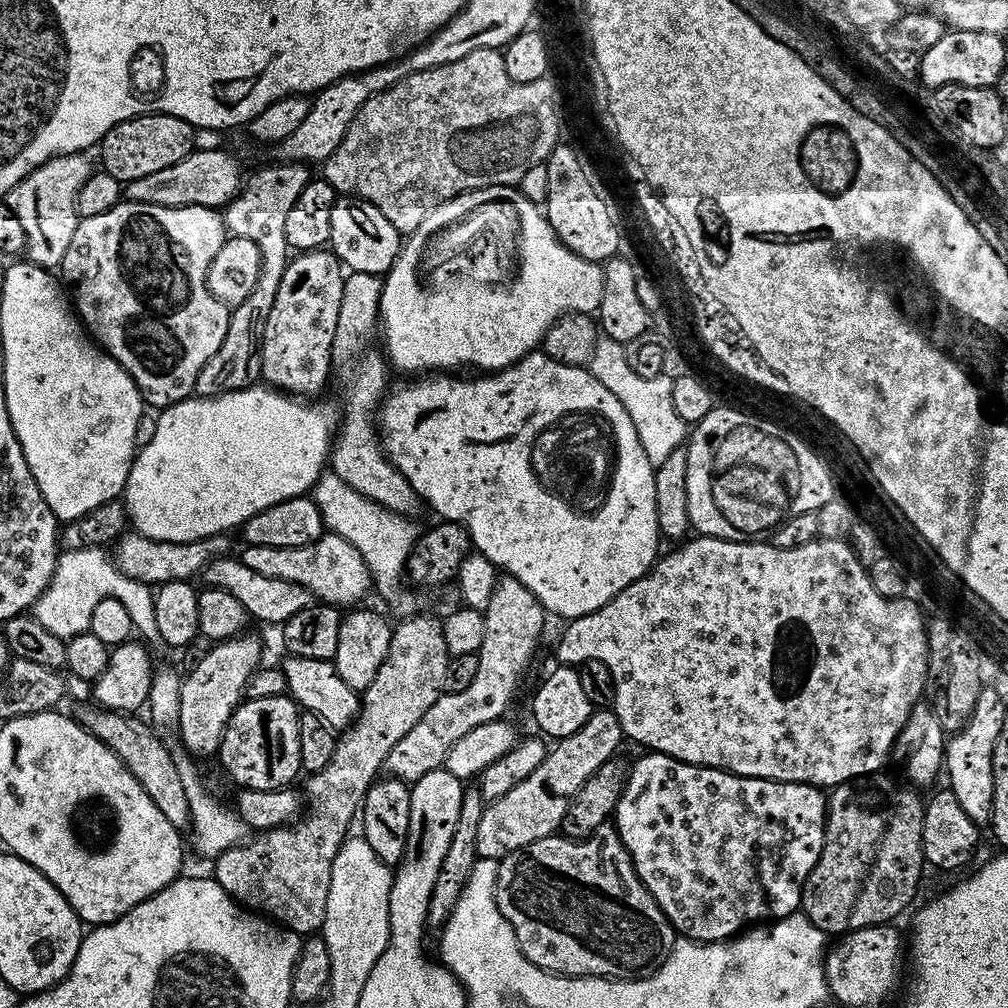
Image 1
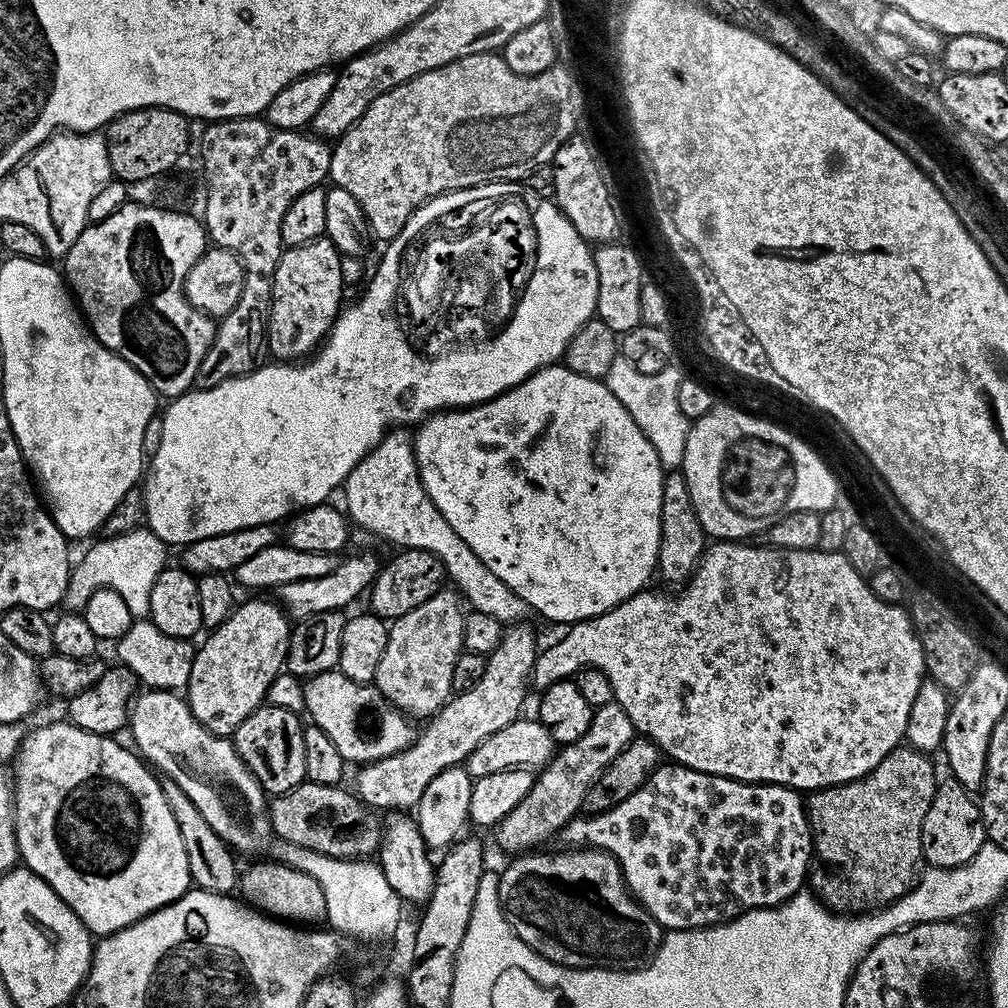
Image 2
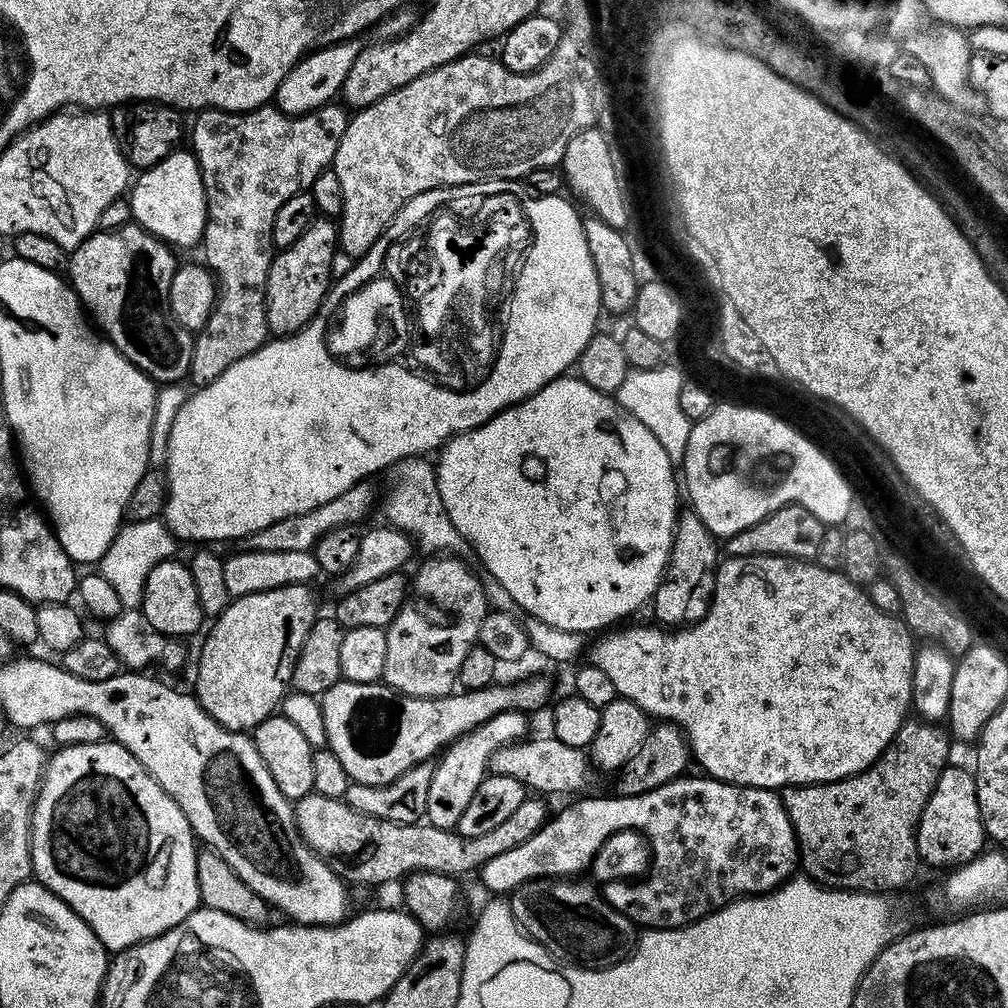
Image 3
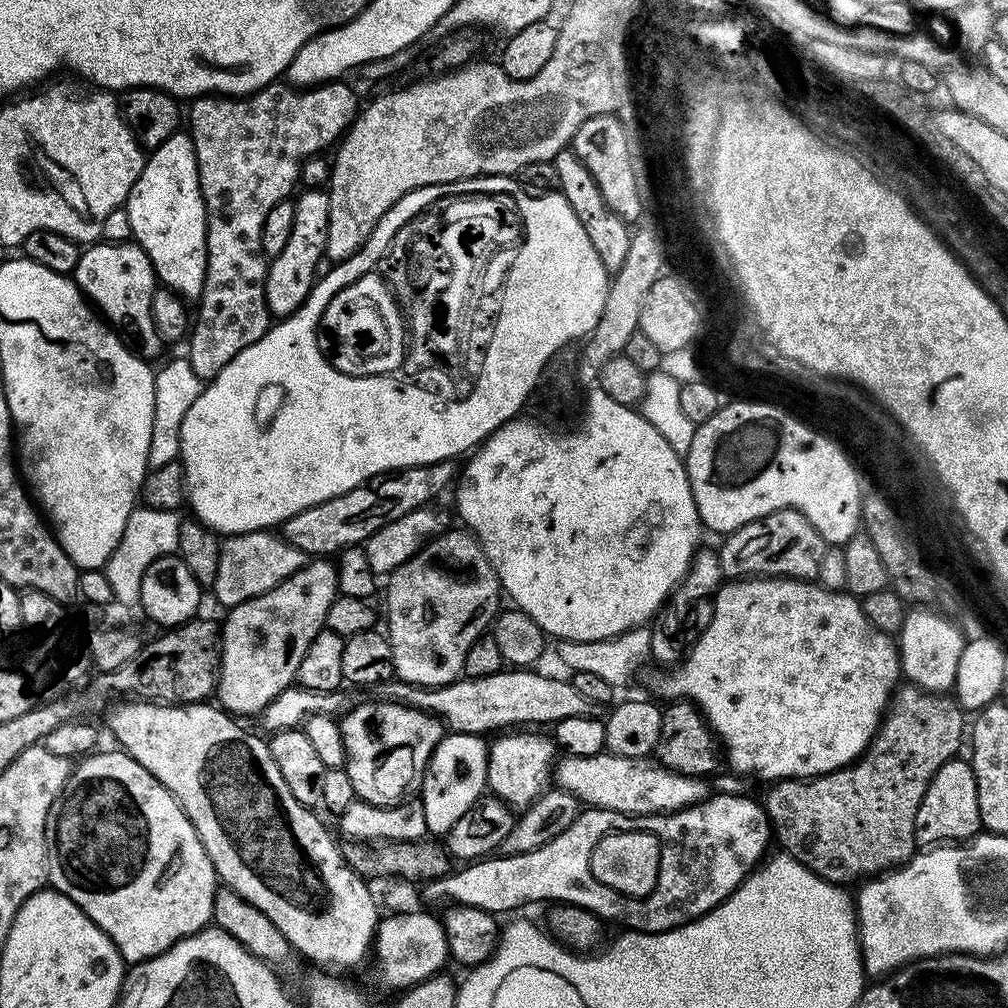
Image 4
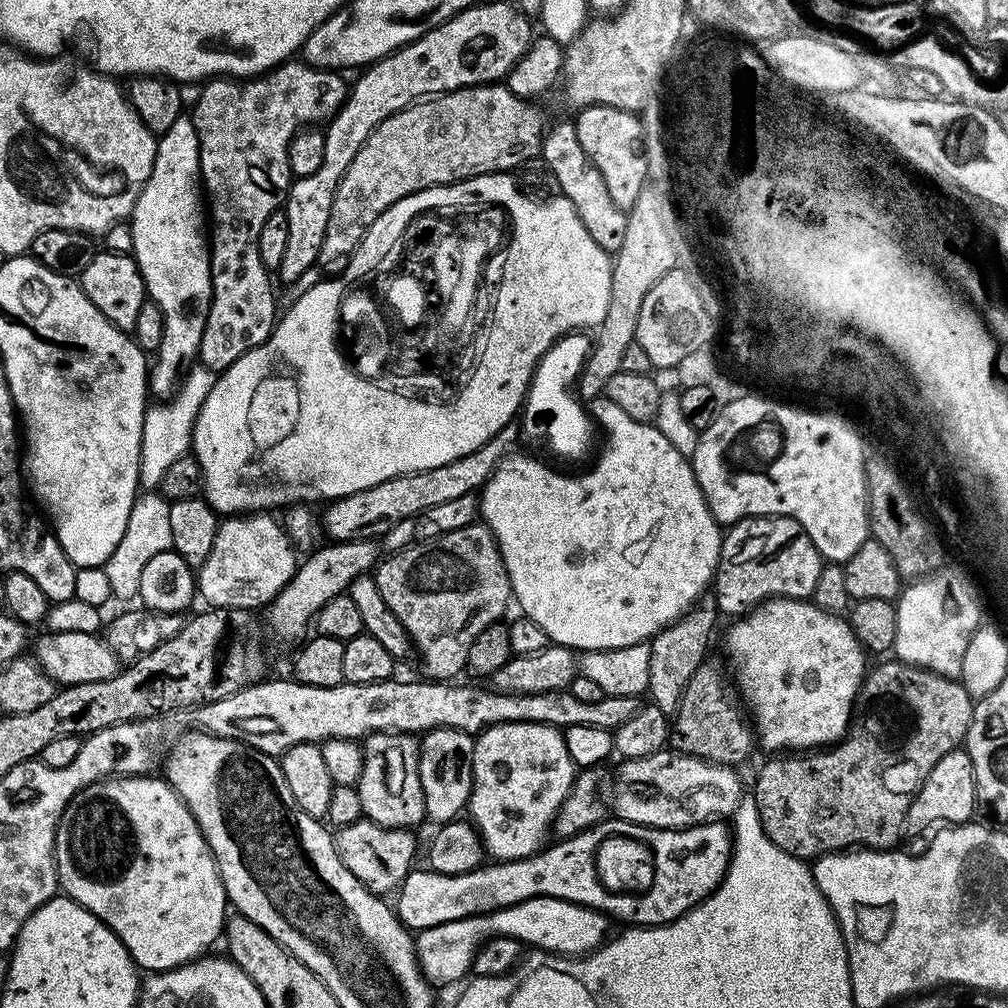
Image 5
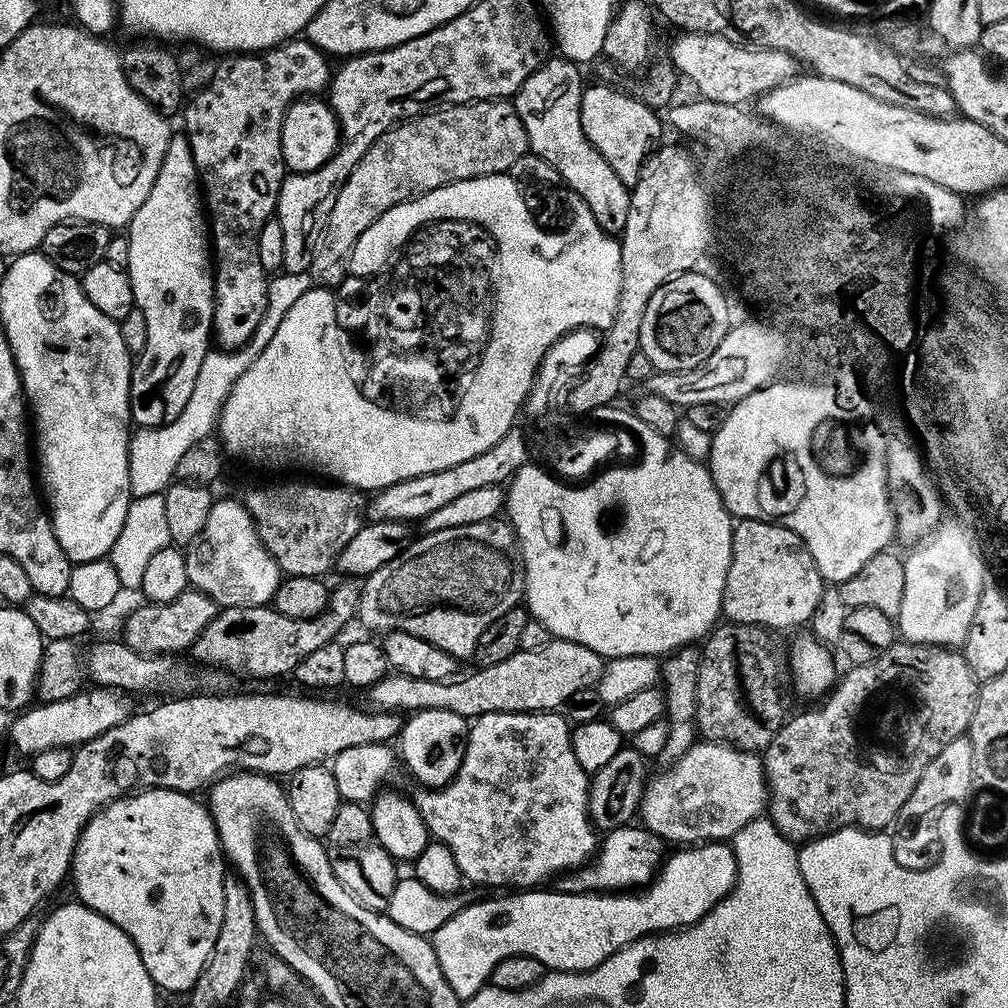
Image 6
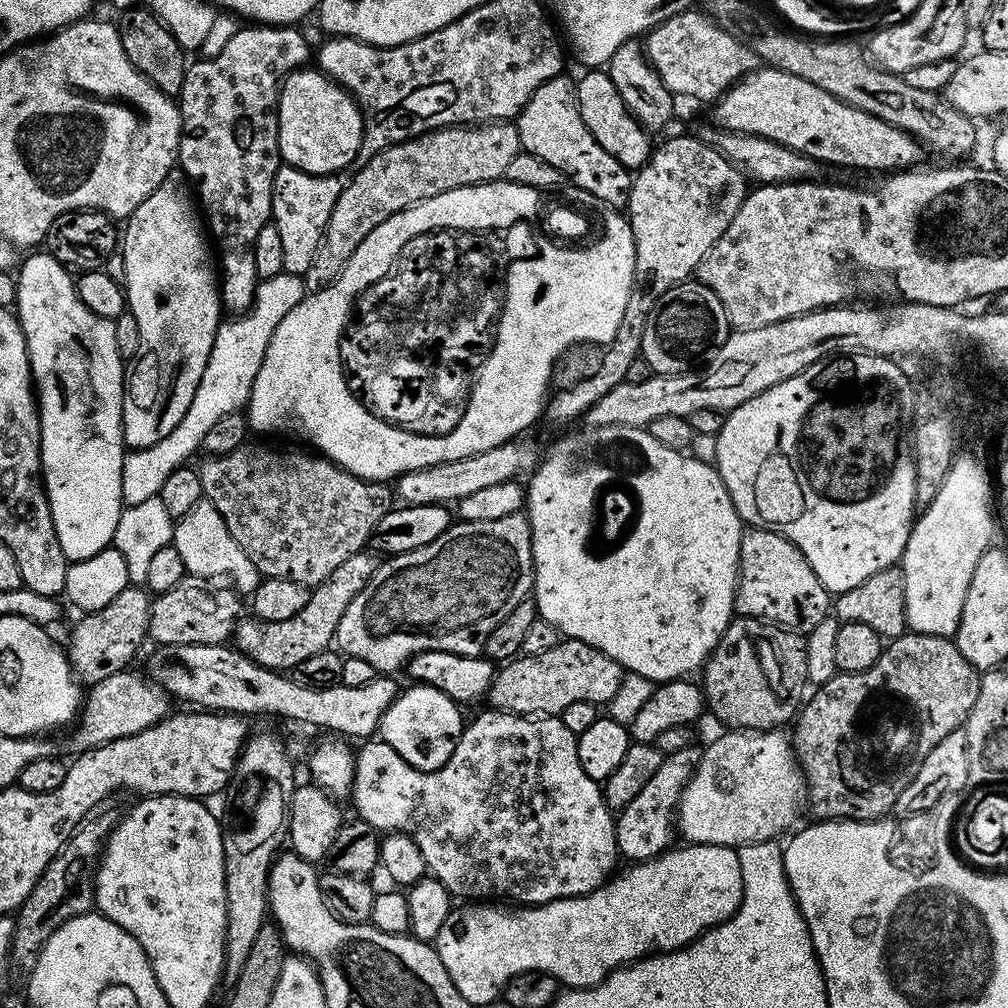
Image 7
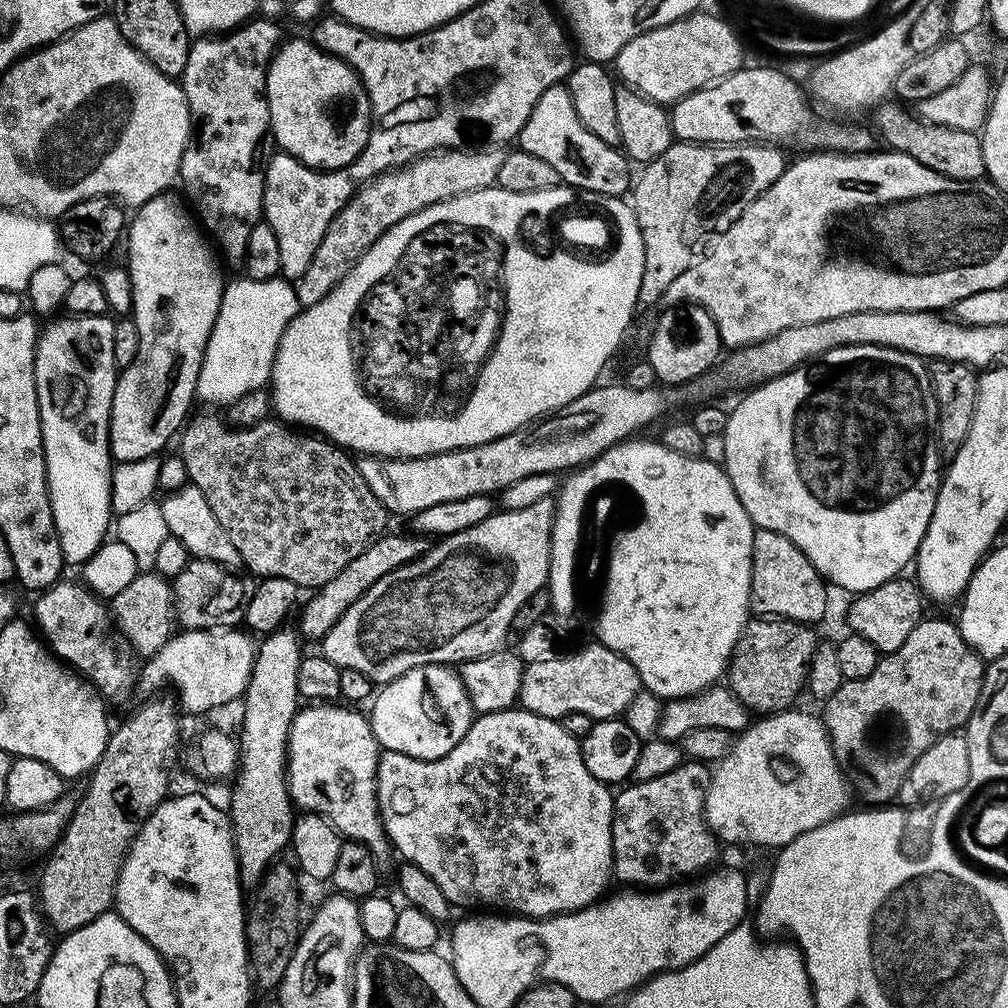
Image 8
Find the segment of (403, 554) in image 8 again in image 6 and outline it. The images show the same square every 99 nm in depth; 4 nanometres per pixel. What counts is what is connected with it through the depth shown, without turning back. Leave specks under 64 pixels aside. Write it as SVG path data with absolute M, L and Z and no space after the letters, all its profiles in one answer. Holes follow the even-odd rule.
M344 578L341 581L337 588L331 589L326 610L322 610L322 614L318 614L314 618L286 618L286 614L278 614L276 609L271 606L220 608L214 622L210 622L210 626L206 626L206 630L202 630L202 634L193 642L190 649L190 656L193 656L191 659L197 665L209 664L212 670L225 668L226 671L233 672L236 676L253 676L256 680L268 680L271 676L284 676L287 672L288 675L295 673L298 662L302 662L302 658L306 658L306 654L333 643L339 637L336 635L352 619L357 619L360 611L361 581L356 578Z

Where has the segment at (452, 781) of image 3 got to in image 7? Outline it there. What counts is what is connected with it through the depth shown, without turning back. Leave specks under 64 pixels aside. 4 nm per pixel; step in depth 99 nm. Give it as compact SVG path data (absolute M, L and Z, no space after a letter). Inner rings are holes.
M413 683L411 687L397 695L390 710L386 710L378 732L388 745L406 758L406 762L410 762L410 766L423 772L433 772L445 764L450 754L454 754L464 733L466 719L460 713L463 712L461 705L442 694L442 690L429 684Z

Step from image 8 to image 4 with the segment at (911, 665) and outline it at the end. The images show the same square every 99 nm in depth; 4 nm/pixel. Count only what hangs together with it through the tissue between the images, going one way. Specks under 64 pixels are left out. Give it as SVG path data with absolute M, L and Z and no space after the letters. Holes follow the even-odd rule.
M900 686L893 691L887 705L886 711L876 729L876 737L868 743L866 751L844 768L834 770L825 776L814 776L806 780L777 780L771 785L768 797L763 797L764 813L768 815L771 835L781 844L783 851L794 857L802 866L806 866L816 876L828 880L837 886L855 885L869 878L875 878L889 870L895 870L902 864L907 864L917 851L916 835L914 834L914 818L918 818L918 806L922 806L922 794L926 794L926 786L930 786L930 778L938 774L938 770L947 760L953 759L960 748L960 743L966 740L966 724L964 728L966 713L951 695L939 692L925 692L922 688L915 686Z

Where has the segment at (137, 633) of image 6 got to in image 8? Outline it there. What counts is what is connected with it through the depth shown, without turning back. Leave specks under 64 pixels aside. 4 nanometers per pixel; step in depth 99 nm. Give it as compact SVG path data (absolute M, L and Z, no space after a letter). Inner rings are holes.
M189 559L186 570L182 570L182 574L178 574L176 579L171 581L177 625L184 630L234 628L243 625L250 584L236 575L240 574L218 562Z

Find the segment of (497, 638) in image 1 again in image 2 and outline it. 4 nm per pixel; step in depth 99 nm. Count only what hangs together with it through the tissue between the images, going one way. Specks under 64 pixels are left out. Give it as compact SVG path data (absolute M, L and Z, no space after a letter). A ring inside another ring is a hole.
M517 622L505 627L498 646L486 657L486 671L482 673L478 686L474 686L474 690L455 693L425 723L428 725L419 729L410 747L390 758L365 764L357 771L360 773L356 776L354 792L369 809L415 809L422 794L426 794L426 786L434 782L442 770L463 765L475 747L486 742L490 734L498 734L502 726L510 726L510 722L521 719L524 695L528 692L538 655L536 632L530 625Z

